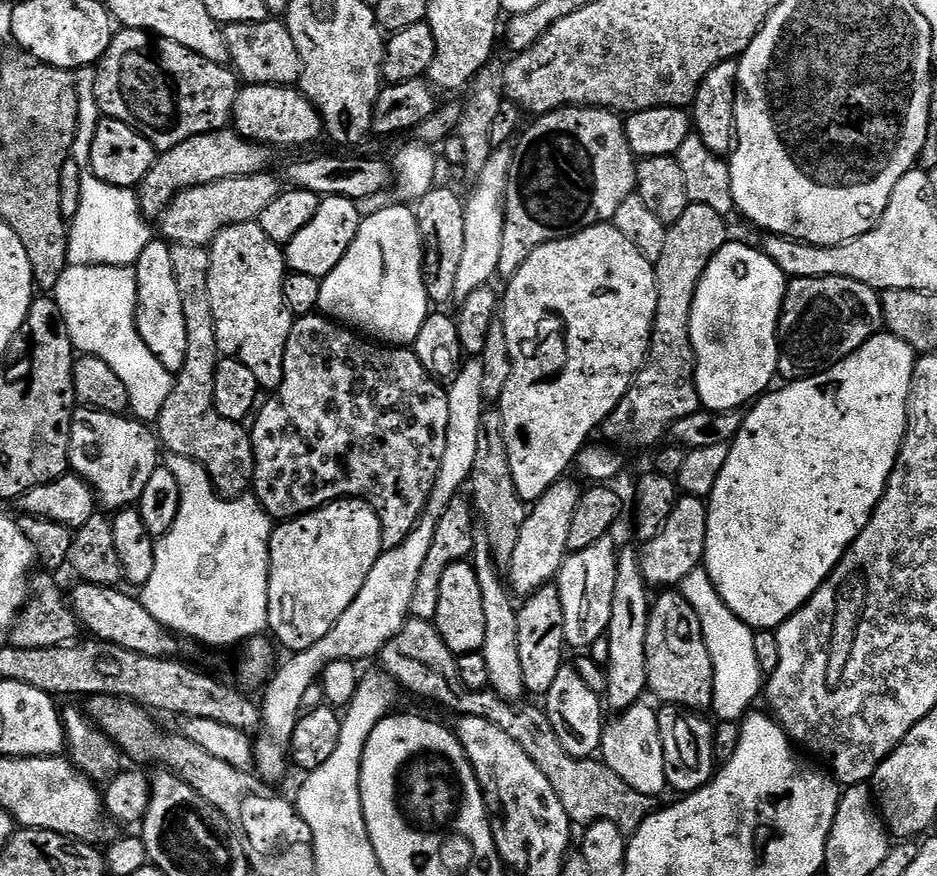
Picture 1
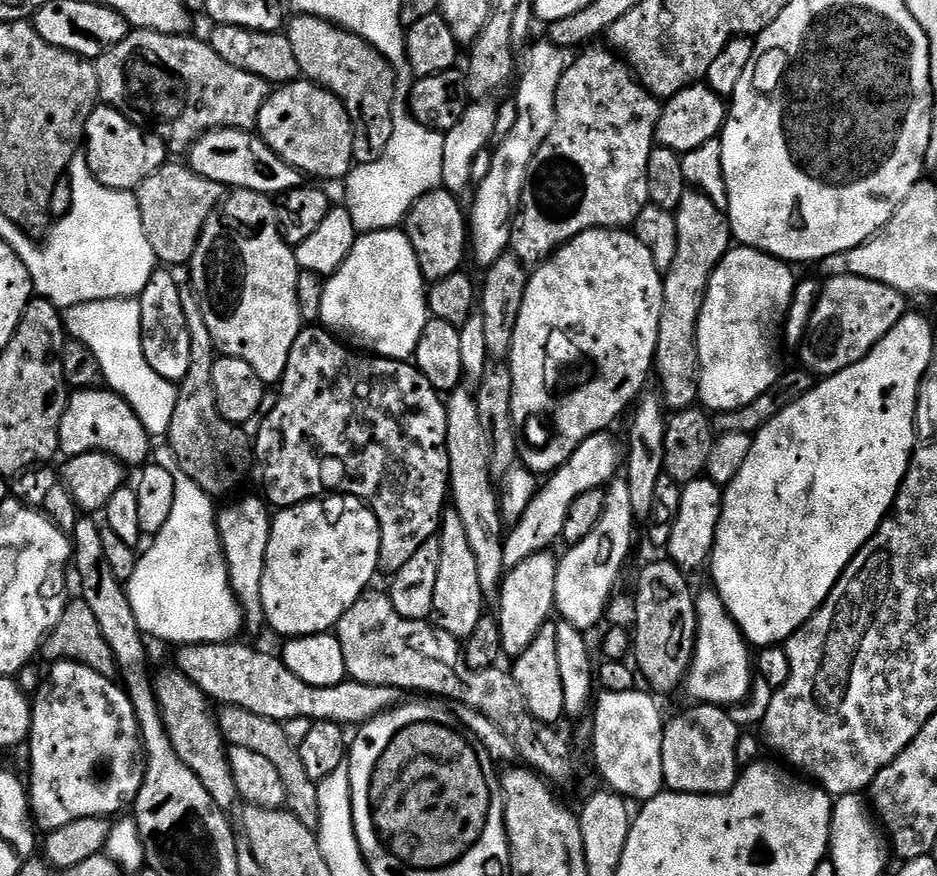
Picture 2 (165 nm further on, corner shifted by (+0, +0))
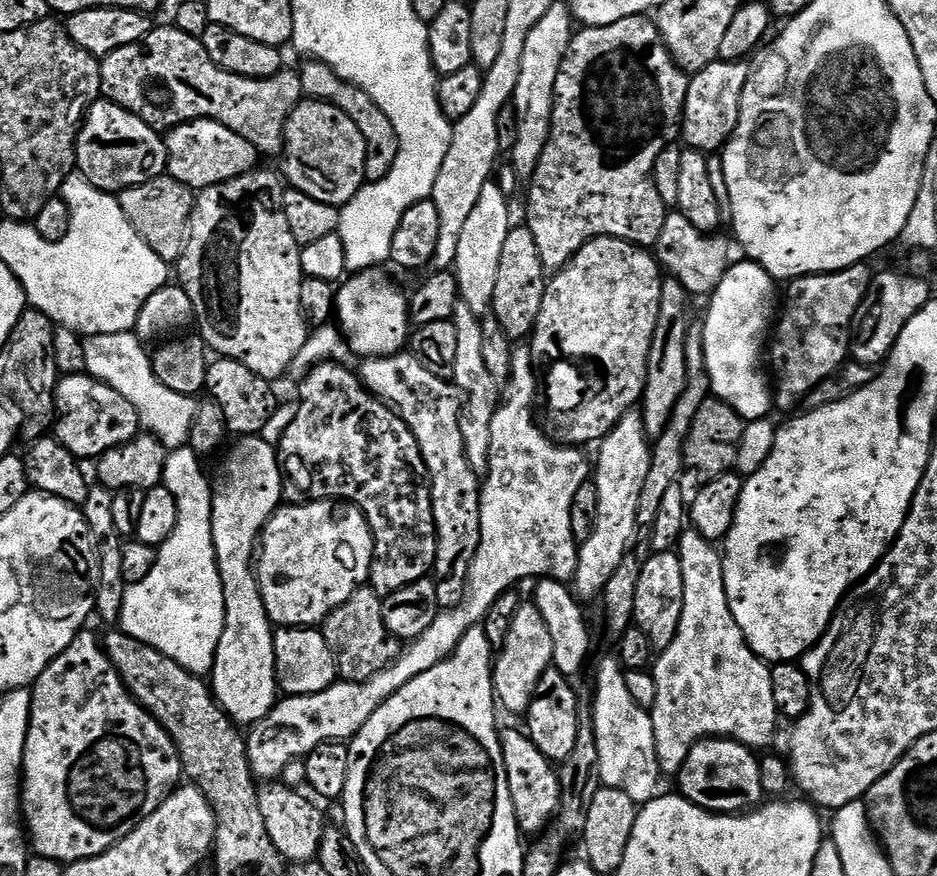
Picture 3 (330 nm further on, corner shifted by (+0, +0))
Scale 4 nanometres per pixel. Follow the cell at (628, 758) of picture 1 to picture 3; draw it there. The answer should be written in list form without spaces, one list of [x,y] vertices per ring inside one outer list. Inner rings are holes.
[[[615,655],[608,656],[596,668],[596,696],[592,700],[592,717],[594,730],[598,738],[598,766],[600,782],[603,787],[622,790],[622,794],[630,794],[637,806],[643,806],[657,795],[662,773],[658,766],[658,754],[654,750],[654,726],[652,717],[634,698],[630,698],[630,690],[626,687],[625,667]]]

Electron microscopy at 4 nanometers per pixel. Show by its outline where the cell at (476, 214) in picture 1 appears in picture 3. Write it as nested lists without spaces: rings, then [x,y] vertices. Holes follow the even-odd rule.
[[[558,2],[542,14],[538,26],[530,30],[530,38],[526,38],[526,50],[522,50],[522,70],[518,74],[518,86],[514,97],[517,126],[516,141],[510,150],[512,168],[518,175],[531,178],[536,173],[538,162],[542,158],[542,150],[546,150],[546,142],[550,138],[552,125],[552,107],[554,106],[554,86],[558,78],[558,70],[564,61],[566,50],[574,35],[574,17],[567,3]]]

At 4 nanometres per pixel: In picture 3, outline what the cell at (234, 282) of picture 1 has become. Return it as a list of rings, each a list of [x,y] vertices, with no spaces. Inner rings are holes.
[[[253,170],[242,174],[238,178],[230,178],[221,184],[199,189],[196,205],[192,211],[192,220],[188,223],[188,239],[184,242],[184,252],[178,261],[178,267],[180,267],[178,283],[181,288],[186,290],[186,294],[190,294],[192,315],[195,323],[197,325],[200,323],[198,332],[205,345],[217,357],[242,362],[242,366],[250,366],[250,370],[254,370],[254,374],[276,382],[279,381],[278,378],[283,372],[287,373],[291,369],[298,350],[302,350],[302,346],[306,346],[310,335],[310,325],[304,321],[304,315],[302,314],[301,291],[305,277],[300,261],[302,245],[294,242],[294,234],[290,234],[290,226],[286,223],[286,214],[284,213],[284,189],[286,184],[277,173],[276,177],[272,172],[260,171]]]

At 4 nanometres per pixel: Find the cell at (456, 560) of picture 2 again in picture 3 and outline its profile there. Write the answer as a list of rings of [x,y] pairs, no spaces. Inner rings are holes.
[[[411,351],[396,352],[393,356],[370,356],[358,368],[358,375],[365,388],[374,396],[380,397],[385,404],[396,409],[406,426],[414,434],[418,446],[424,455],[424,464],[428,468],[428,479],[432,485],[432,513],[436,527],[436,567],[440,572],[436,580],[438,602],[441,609],[453,608],[462,602],[468,591],[468,566],[474,562],[474,554],[480,545],[480,489],[482,480],[470,466],[466,458],[466,442],[462,442],[462,393],[452,380],[444,380],[438,374],[426,370],[426,366]]]

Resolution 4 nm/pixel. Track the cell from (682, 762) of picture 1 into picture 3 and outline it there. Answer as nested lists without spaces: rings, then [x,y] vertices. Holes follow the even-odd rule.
[[[727,738],[699,740],[690,750],[690,754],[686,754],[678,783],[679,795],[691,804],[705,808],[707,812],[747,812],[757,807],[766,796],[762,790],[762,774],[757,753],[745,744]]]

